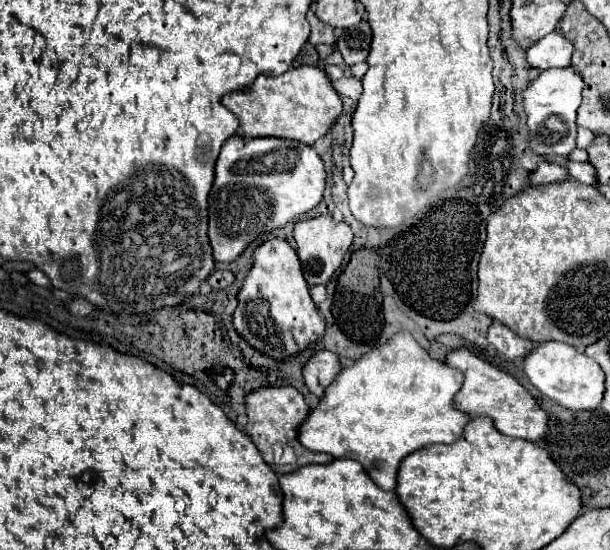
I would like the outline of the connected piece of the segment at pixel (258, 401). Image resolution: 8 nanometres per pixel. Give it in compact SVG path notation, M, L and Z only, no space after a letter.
M291 386L261 388L261 390L255 390L253 394L247 396L247 416L249 416L249 422L247 422L245 430L253 438L255 446L261 450L263 458L269 464L273 464L273 444L277 444L277 442L289 444L295 450L295 454L297 454L297 462L295 464L273 464L277 474L293 472L295 468L301 468L305 464L327 464L327 462L333 462L331 456L327 456L327 454L313 454L305 446L301 446L301 442L299 442L299 426L307 420L309 410L311 408L307 406L303 394L297 392Z

